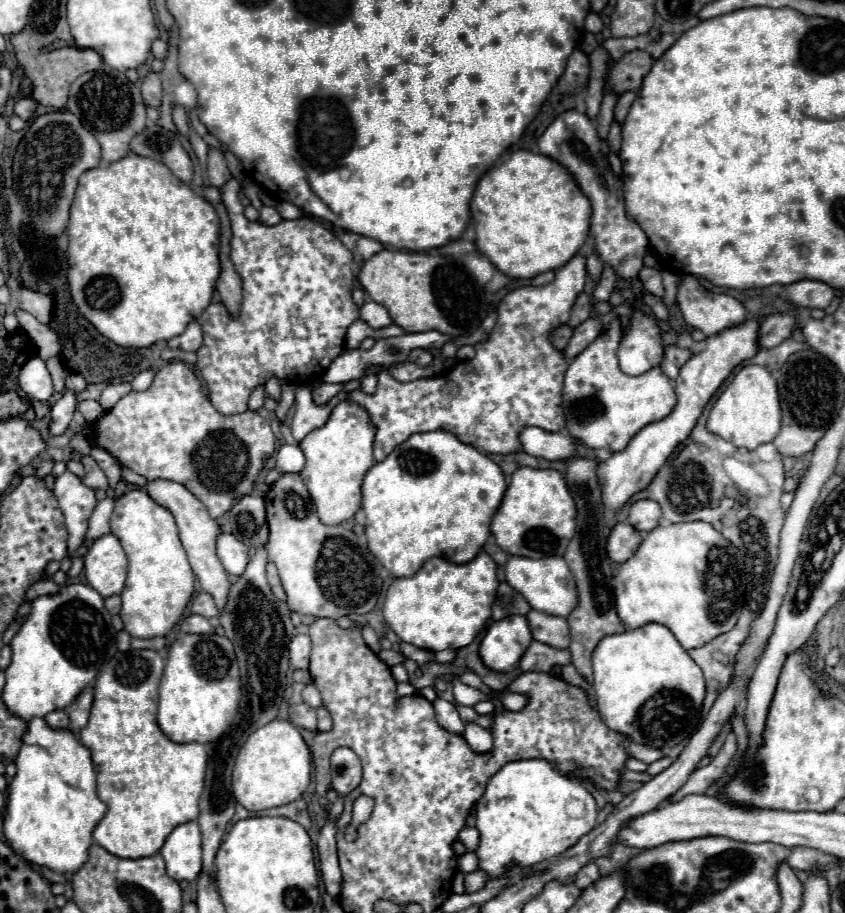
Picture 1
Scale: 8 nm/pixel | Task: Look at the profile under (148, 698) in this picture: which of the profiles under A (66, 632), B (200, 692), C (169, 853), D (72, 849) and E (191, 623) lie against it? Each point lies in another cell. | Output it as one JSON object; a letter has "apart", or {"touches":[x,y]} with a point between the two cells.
{"A":{"touches":[102,667]},"B":{"touches":[156,715]},"C":{"touches":[171,831]},"D":{"touches":[96,786]},"E":"apart"}

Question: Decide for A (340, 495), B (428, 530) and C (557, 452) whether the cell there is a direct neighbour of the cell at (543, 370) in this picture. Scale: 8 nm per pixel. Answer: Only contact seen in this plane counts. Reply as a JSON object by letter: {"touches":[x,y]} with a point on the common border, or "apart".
{"A":{"touches":[371,421]},"B":{"touches":[432,431]},"C":{"touches":[537,427]}}

